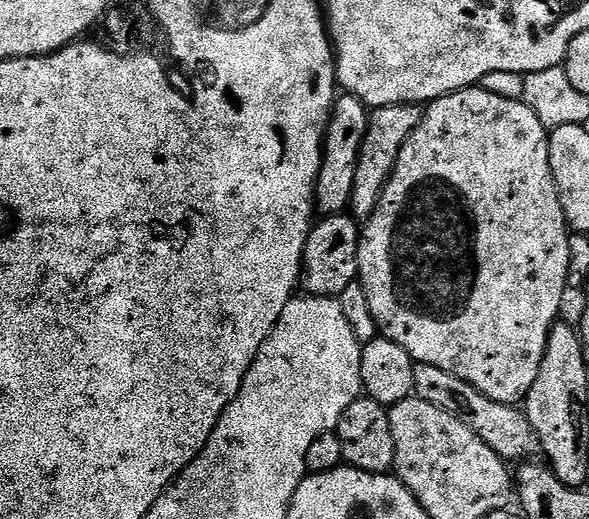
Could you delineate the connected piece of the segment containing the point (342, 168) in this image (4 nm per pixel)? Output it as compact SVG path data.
M348 93L338 94L329 127L325 131L325 149L321 152L321 172L317 178L315 207L322 216L340 215L351 201L351 189L355 189L355 169L359 165L359 149L363 137L367 137L370 108L359 97Z

